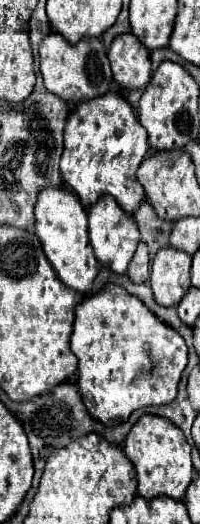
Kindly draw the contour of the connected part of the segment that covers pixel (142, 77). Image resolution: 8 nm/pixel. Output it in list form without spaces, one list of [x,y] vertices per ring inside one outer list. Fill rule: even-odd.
[[[131,33],[117,35],[109,47],[113,79],[125,89],[145,89],[151,79],[149,51]]]

